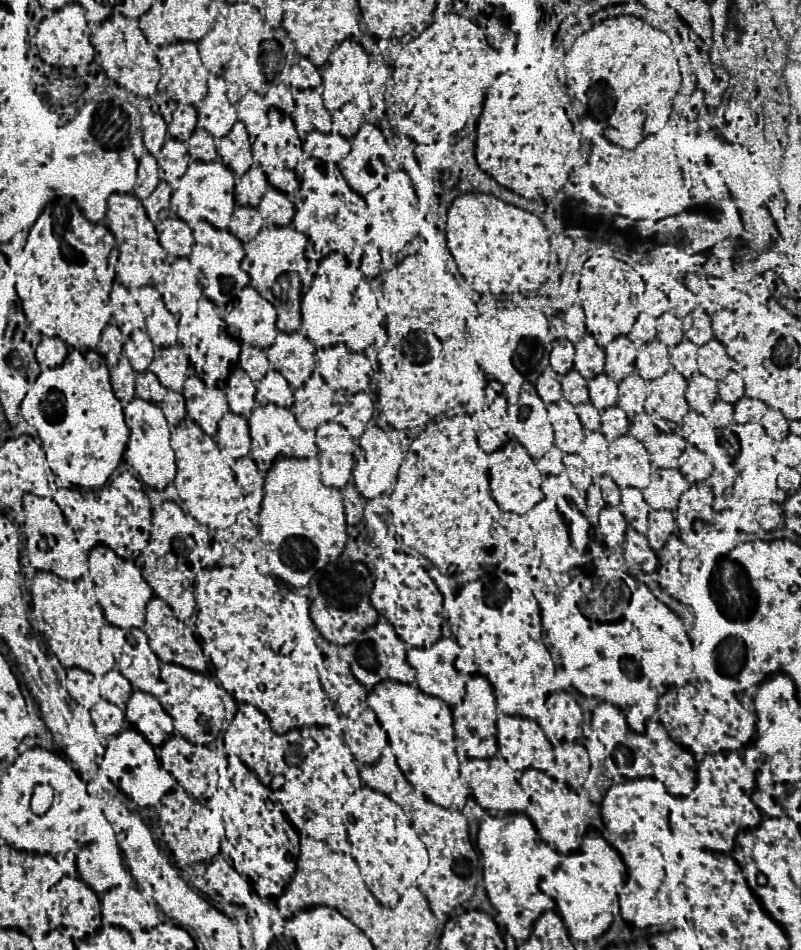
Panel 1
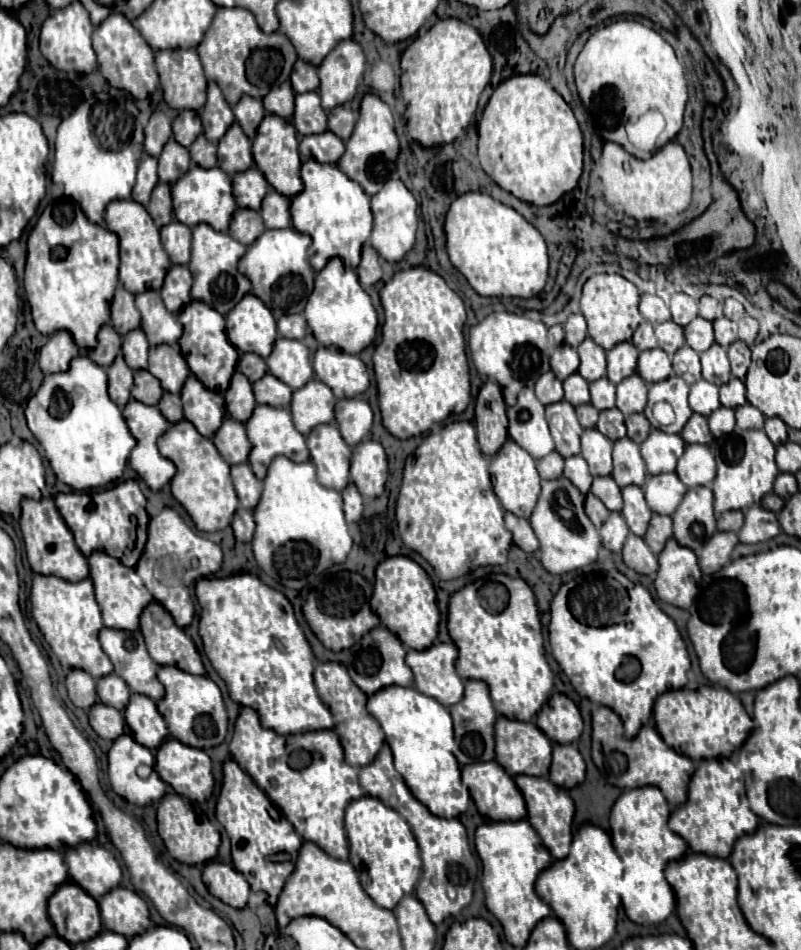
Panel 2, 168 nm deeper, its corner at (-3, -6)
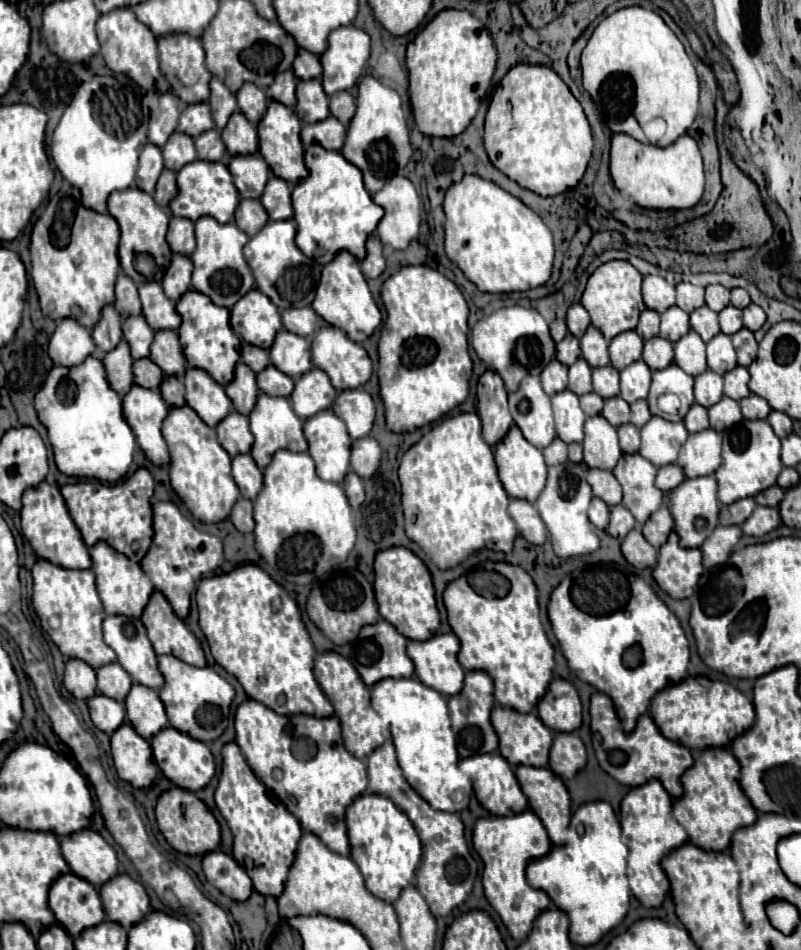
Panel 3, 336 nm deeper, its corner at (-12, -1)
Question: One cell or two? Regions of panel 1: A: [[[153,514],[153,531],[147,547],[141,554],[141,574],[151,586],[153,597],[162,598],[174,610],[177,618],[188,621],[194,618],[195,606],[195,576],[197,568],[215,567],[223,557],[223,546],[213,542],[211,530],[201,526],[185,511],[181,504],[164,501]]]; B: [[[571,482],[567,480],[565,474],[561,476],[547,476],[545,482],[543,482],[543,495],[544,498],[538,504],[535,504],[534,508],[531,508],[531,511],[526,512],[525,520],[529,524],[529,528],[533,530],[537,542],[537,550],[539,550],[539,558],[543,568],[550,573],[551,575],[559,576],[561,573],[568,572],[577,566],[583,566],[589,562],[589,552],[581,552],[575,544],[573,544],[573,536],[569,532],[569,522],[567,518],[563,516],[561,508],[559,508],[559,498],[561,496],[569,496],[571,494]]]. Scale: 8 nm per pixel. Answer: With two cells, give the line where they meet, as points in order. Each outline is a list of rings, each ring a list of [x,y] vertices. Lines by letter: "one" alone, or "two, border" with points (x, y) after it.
A: one
B: one

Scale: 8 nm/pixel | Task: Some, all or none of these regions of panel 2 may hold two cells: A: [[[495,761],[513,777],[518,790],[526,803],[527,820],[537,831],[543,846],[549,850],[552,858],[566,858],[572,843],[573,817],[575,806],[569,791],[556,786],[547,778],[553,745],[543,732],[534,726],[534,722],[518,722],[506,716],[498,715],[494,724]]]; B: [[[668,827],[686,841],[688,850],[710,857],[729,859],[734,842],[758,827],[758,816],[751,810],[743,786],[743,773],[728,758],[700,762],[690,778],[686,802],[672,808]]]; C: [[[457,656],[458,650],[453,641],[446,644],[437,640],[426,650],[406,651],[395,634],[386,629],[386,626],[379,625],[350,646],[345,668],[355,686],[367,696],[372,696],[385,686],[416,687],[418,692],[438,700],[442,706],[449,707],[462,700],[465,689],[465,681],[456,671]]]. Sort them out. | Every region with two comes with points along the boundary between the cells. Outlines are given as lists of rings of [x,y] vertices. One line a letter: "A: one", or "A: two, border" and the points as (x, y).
A: two, border (513, 777), (519, 773), (546, 777)
B: one
C: two, border (406, 651), (404, 660), (411, 671), (413, 686)

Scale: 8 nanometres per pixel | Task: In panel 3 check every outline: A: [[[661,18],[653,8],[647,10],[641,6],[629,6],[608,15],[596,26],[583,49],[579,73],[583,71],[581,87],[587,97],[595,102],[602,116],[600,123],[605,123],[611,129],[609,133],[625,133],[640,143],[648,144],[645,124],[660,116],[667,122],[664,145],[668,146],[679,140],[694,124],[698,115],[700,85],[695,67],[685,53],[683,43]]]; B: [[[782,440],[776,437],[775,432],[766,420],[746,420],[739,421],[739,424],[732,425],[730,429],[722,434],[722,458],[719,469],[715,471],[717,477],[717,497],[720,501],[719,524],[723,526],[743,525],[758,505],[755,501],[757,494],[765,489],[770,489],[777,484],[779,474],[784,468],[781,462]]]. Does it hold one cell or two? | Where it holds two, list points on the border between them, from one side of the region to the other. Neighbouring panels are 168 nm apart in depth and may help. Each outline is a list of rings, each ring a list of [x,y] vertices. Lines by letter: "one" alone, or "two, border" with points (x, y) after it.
A: one
B: two, border (754, 498), (746, 496), (729, 504), (720, 504)

